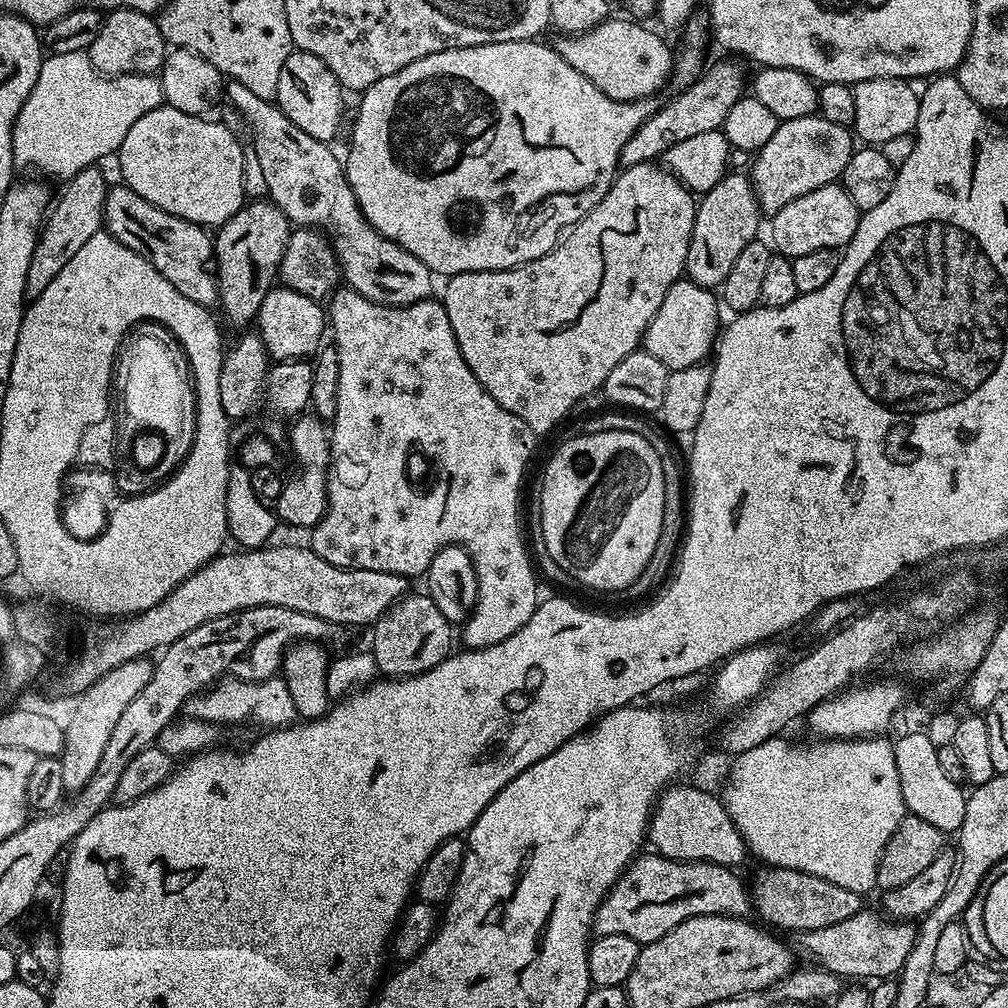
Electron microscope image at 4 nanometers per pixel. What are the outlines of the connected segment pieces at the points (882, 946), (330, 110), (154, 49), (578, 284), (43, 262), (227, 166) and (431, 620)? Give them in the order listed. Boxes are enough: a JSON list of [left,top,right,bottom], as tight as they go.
[[794,910,917,982],[274,50,345,142],[87,8,168,76],[442,163,697,437],[26,166,110,298],[118,106,246,226],[370,594,454,678]]

